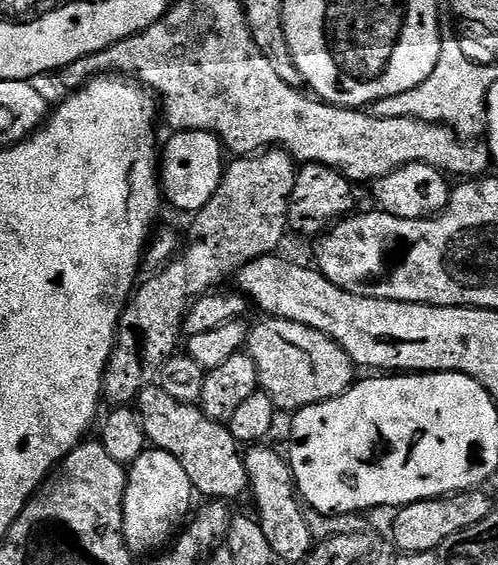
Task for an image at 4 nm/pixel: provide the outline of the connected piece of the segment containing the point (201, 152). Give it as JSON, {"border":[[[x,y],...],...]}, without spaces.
{"border":[[[189,130],[175,132],[161,148],[161,187],[166,203],[172,204],[179,212],[194,214],[200,212],[217,194],[217,186],[221,186],[225,167],[225,149],[223,144],[211,132]]]}

